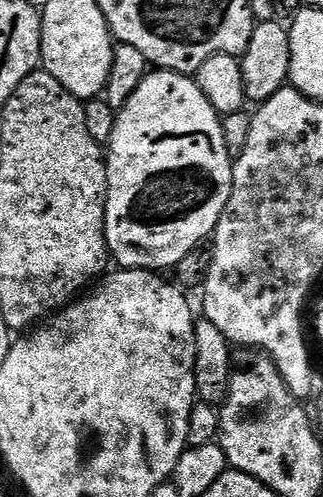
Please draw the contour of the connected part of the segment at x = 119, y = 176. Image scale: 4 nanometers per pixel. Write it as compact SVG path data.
M154 69L135 88L131 100L122 110L117 111L115 120L115 132L107 144L107 165L109 167L109 187L105 193L105 239L109 245L109 253L112 261L118 267L131 270L151 270L165 272L165 269L176 268L179 260L187 256L195 247L202 245L206 240L212 239L213 229L219 224L223 216L223 208L227 208L227 200L231 196L233 187L233 163L234 159L229 153L227 144L223 140L222 119L219 117L213 105L203 96L203 92L197 87L196 81L190 75L177 74L174 70Z

